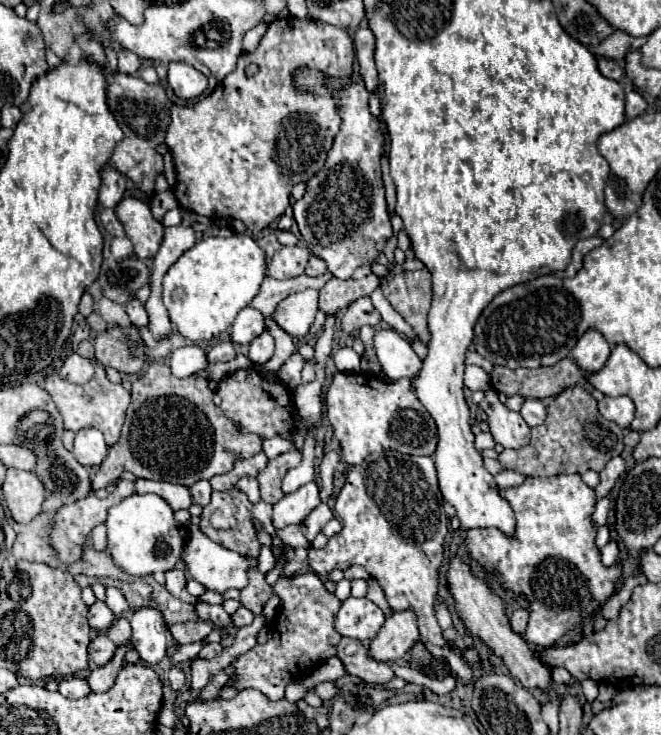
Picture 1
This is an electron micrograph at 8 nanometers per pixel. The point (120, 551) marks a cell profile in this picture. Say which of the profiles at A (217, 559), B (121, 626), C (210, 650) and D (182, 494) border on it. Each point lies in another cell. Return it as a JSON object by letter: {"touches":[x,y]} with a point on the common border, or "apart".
{"A":{"touches":[183,545]},"B":"apart","C":"apart","D":{"touches":[159,496]}}

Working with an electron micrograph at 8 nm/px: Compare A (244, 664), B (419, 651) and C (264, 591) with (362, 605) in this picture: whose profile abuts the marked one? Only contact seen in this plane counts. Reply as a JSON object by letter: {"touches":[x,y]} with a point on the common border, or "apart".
{"A":{"touches":[334,621]},"B":"apart","C":"apart"}

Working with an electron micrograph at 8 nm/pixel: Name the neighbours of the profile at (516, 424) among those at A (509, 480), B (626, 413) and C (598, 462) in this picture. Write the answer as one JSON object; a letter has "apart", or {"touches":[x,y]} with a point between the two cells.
{"A":"apart","B":"apart","C":{"touches":[522,446]}}

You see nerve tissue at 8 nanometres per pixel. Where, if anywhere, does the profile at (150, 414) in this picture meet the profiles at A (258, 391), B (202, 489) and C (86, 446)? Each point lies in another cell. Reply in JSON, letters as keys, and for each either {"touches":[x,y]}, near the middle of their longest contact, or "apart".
{"A":{"touches":[238,424]},"B":{"touches":[197,481]},"C":{"touches":[103,459]}}

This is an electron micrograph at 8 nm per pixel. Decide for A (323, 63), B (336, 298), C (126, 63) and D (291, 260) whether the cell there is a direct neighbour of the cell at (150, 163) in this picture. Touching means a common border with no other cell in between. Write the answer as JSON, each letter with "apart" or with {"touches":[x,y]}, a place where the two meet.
{"A":{"touches":[169,121]},"B":"apart","C":{"touches":[128,74]},"D":"apart"}

